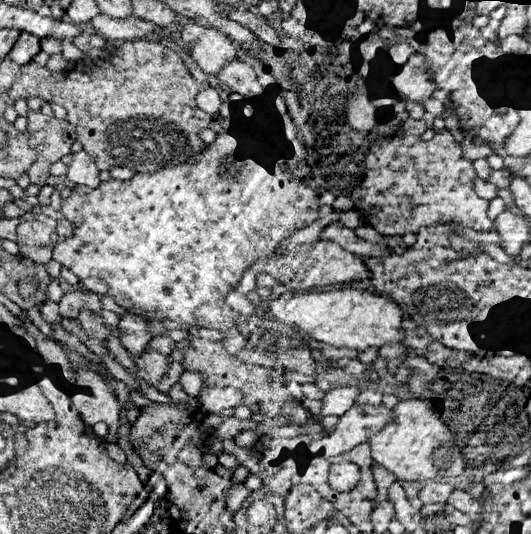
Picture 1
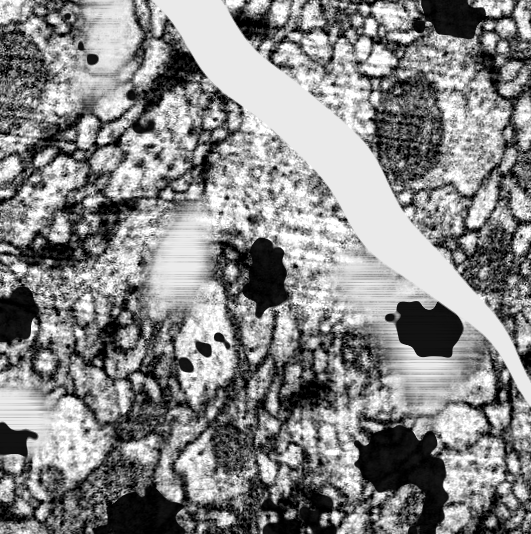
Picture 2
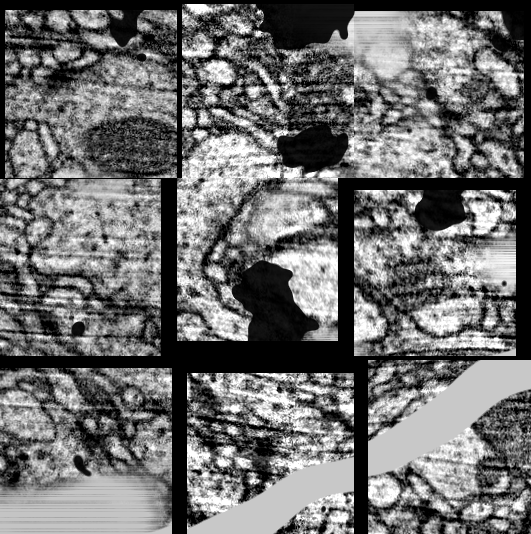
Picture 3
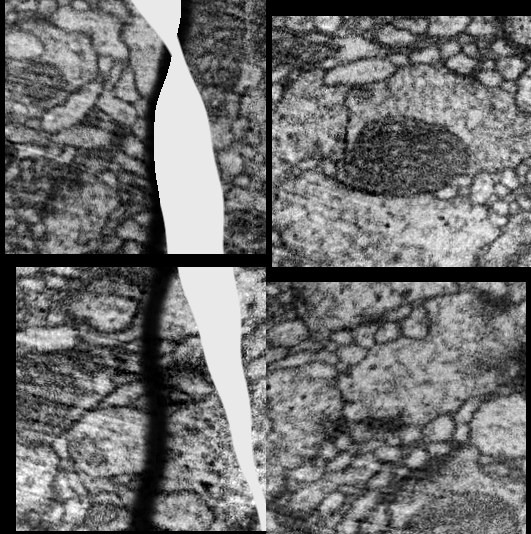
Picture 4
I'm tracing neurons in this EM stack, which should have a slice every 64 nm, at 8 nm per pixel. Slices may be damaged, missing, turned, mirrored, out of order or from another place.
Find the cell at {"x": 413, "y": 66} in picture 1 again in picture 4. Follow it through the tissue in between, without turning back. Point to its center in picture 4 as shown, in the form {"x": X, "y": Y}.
{"x": 104, "y": 30}

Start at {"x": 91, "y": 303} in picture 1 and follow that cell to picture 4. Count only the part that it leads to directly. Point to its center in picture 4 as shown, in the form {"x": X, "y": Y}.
{"x": 417, "y": 326}

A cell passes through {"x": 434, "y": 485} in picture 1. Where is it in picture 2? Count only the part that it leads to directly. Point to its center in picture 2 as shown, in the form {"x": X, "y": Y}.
{"x": 14, "y": 463}

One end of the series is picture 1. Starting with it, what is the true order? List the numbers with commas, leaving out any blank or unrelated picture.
1, 3, 2, 4

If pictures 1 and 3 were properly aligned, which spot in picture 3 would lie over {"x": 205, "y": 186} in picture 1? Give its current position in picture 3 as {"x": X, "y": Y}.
{"x": 194, "y": 176}

